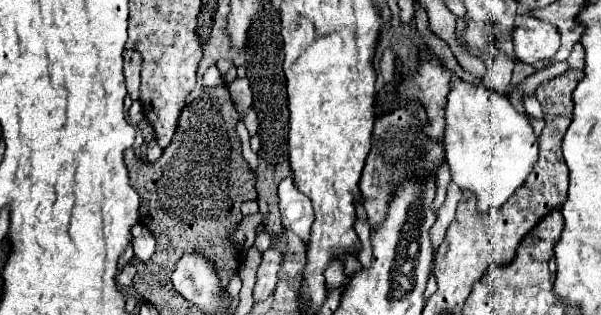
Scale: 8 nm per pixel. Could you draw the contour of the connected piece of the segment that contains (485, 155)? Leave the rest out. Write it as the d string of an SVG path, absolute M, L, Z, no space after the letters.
M460 79L448 93L444 149L452 181L462 191L474 193L478 209L486 213L504 205L508 197L526 181L528 173L536 165L538 139L528 119L514 109L508 97L488 89L482 83L470 85Z

